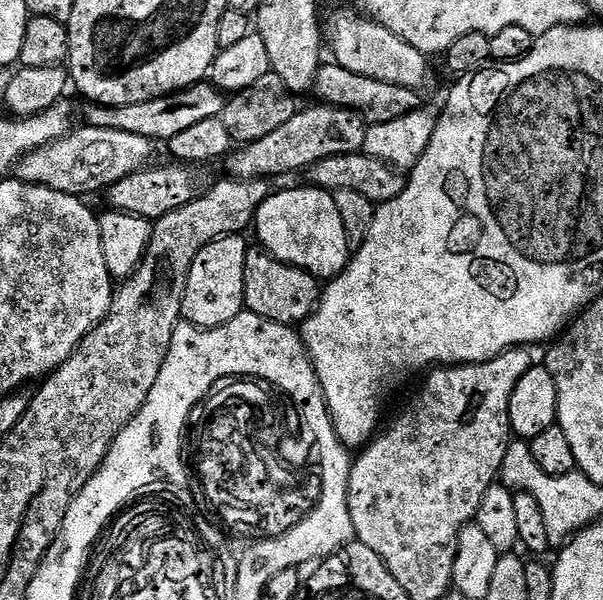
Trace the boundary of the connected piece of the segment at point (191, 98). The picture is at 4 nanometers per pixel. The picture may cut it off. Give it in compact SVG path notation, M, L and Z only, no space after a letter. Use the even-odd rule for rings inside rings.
M201 82L183 88L177 92L166 94L162 98L154 98L150 102L134 102L121 108L105 108L102 104L89 103L84 116L93 128L109 128L110 130L126 130L126 134L138 134L153 142L166 142L183 134L189 126L198 122L206 122L206 118L220 118L226 103L225 93L214 87L211 82Z

